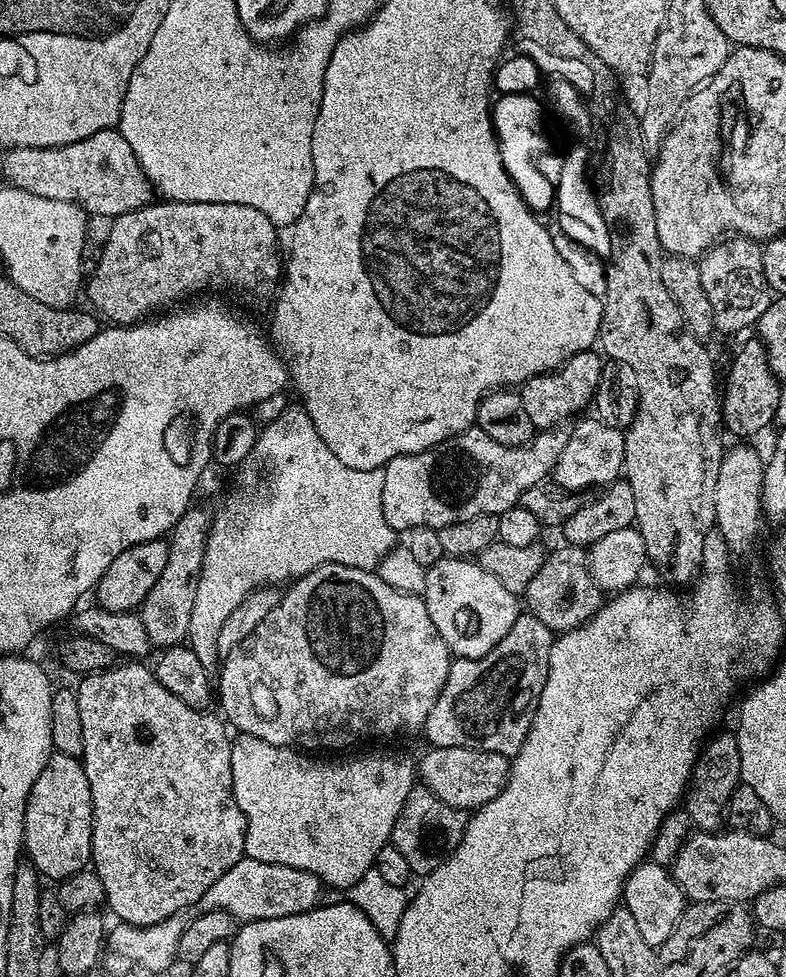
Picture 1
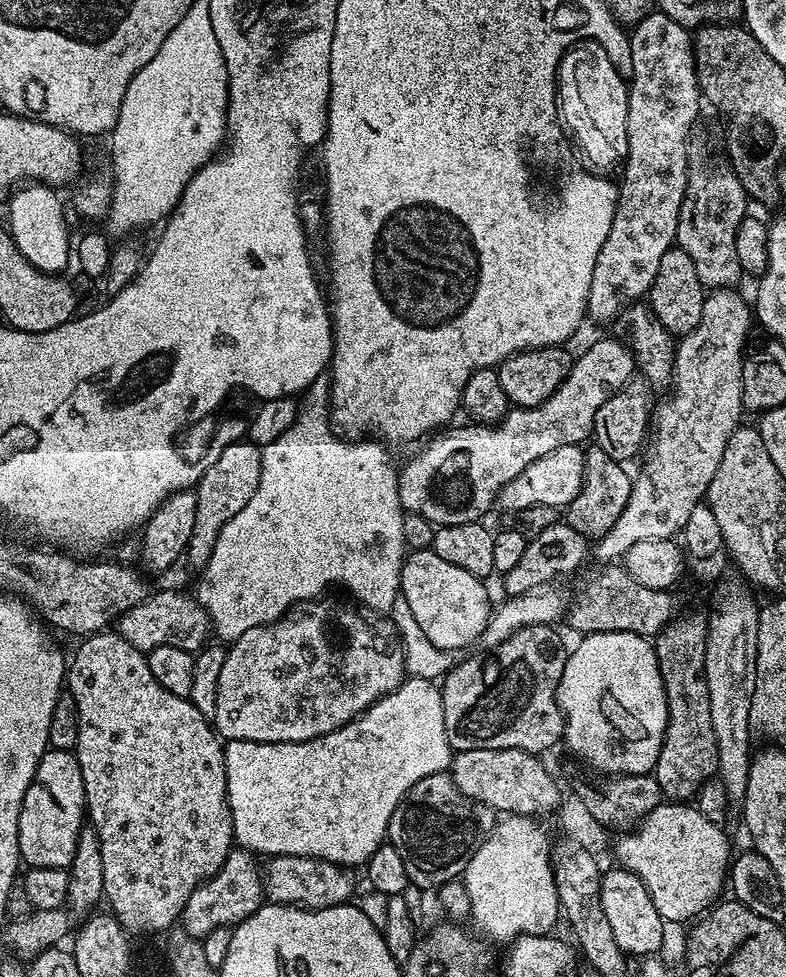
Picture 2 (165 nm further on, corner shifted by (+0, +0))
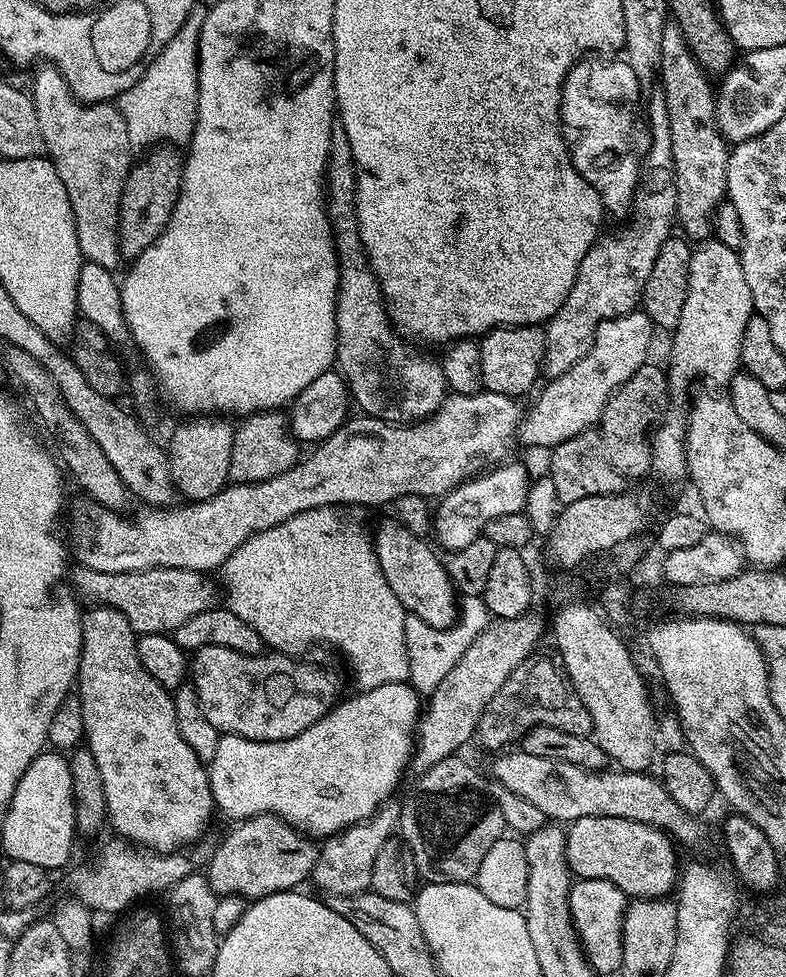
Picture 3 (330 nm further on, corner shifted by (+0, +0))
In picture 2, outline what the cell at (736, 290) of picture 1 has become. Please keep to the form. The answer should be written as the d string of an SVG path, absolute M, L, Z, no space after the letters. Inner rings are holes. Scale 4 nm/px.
M699 134L689 136L688 185L680 207L675 243L690 254L694 270L698 270L698 278L708 290L732 288L742 279L734 238L738 226L750 212L750 197L742 182L721 157L720 160L712 153L706 137Z

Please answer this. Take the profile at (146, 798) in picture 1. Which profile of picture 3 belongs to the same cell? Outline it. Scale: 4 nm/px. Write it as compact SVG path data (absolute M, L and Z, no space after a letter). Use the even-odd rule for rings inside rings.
M92 606L83 613L80 625L82 626L82 650L80 651L80 670L78 673L78 695L82 706L82 722L84 723L83 743L94 754L94 762L98 762L98 771L102 774L102 787L106 790L106 810L108 811L107 823L111 826L117 837L123 838L133 845L143 846L145 849L158 853L175 852L191 845L205 835L204 827L212 820L212 812L216 808L216 803L210 790L208 781L208 770L205 761L200 760L186 746L186 740L178 730L176 721L176 702L173 693L162 687L142 666L142 662L136 653L137 633L132 631L130 622L126 622L117 608L106 608L103 606Z

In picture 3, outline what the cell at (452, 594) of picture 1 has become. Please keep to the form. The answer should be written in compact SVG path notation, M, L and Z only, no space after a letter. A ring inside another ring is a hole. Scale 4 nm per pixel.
M392 518L374 532L382 574L386 574L390 590L398 594L398 602L402 602L405 613L416 615L429 628L449 628L457 619L458 593L452 587L445 561L436 557L437 549L432 549L428 542L423 536L410 534L410 530L406 530Z

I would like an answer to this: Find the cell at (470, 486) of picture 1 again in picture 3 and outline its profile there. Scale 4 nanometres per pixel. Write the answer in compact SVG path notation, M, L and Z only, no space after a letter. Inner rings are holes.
M643 310L628 312L625 316L615 316L604 320L596 327L596 342L592 349L566 374L553 376L544 389L539 389L540 397L532 409L523 413L518 433L519 443L528 448L551 450L557 444L574 438L574 434L596 428L606 410L606 402L618 386L634 374L644 364L649 363L648 351L652 348L652 319Z

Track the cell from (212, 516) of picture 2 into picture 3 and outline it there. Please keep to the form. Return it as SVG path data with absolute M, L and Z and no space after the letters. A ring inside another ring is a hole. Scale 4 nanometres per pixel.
M283 411L253 412L235 425L230 446L228 479L234 484L253 484L274 478L298 463L301 445L290 431L290 420Z

